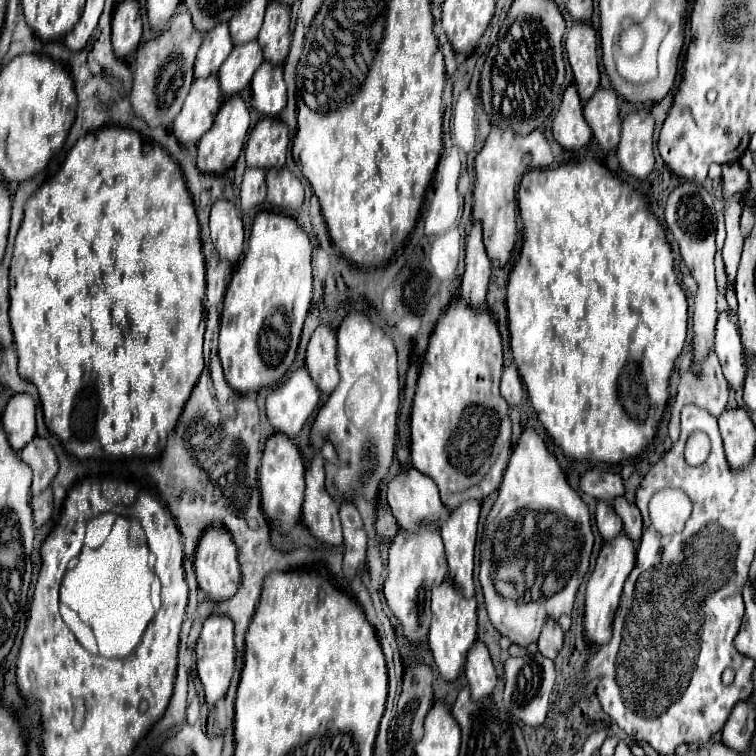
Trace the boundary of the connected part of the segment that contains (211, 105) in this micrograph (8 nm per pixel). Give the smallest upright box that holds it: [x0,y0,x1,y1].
[174,77,222,145]

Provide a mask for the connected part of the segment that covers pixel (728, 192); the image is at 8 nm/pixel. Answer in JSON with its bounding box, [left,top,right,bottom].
[722,161,750,203]

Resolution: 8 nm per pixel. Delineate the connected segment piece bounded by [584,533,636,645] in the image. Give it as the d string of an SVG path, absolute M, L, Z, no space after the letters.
M620 533L612 541L604 543L604 547L598 555L596 567L594 567L594 571L588 579L586 603L584 603L584 633L586 633L586 639L592 645L608 643L610 637L612 637L612 621L614 621L614 615L616 615L616 609L618 609L618 601L620 601L620 595L622 595L624 581L630 575L630 571L634 569L634 557L636 557L634 543L624 533Z

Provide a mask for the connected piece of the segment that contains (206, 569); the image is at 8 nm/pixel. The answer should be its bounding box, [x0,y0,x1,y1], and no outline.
[194,527,240,601]

